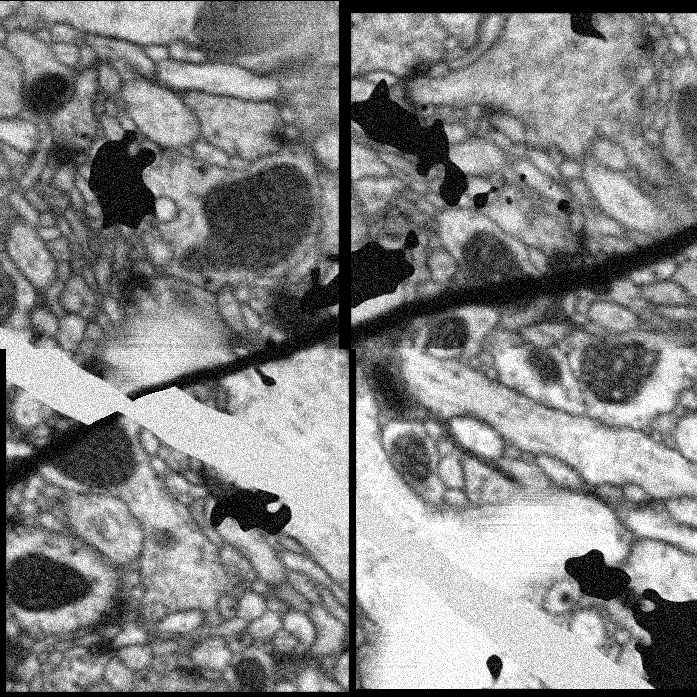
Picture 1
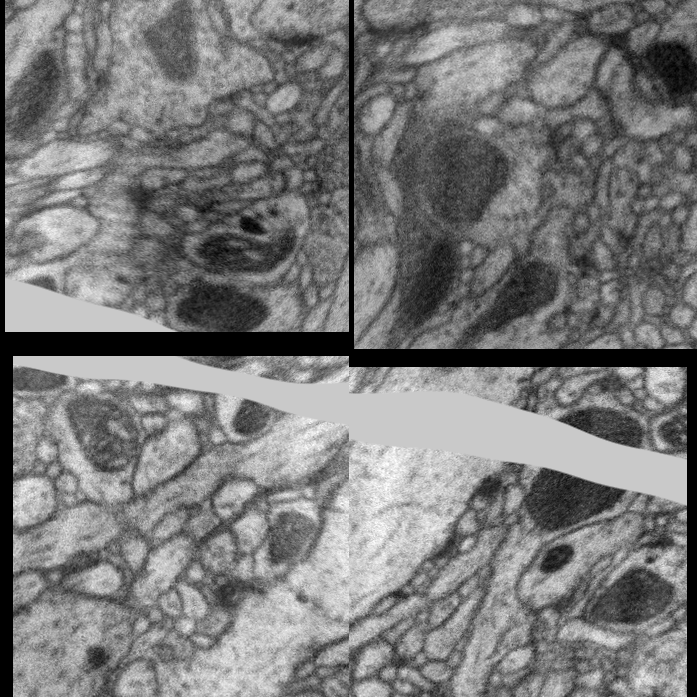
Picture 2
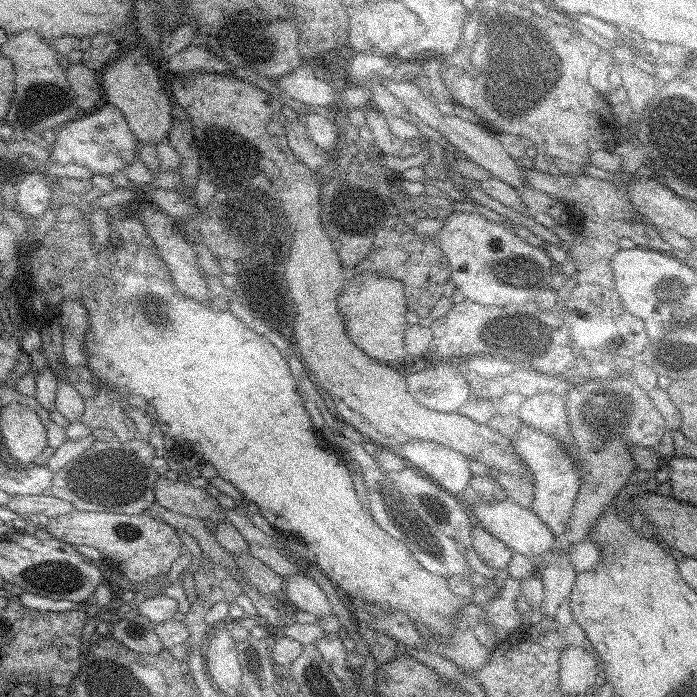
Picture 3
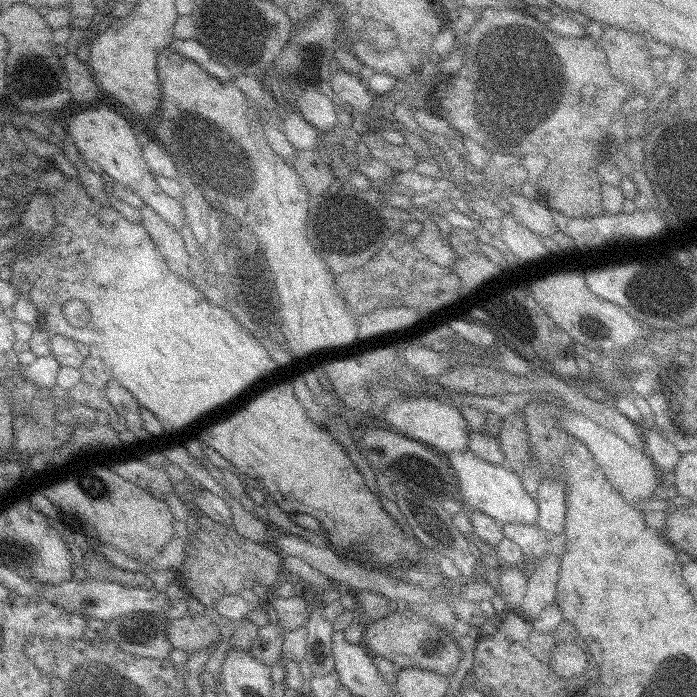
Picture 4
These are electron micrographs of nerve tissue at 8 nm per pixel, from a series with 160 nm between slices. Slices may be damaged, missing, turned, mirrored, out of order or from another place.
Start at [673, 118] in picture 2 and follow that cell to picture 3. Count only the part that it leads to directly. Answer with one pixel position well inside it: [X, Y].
[100, 141]

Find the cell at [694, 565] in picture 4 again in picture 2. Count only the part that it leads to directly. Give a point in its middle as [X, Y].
[27, 587]

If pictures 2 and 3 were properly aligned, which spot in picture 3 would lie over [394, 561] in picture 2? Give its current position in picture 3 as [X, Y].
[278, 496]

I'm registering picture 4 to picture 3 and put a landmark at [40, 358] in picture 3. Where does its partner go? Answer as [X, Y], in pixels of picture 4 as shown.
[48, 338]

